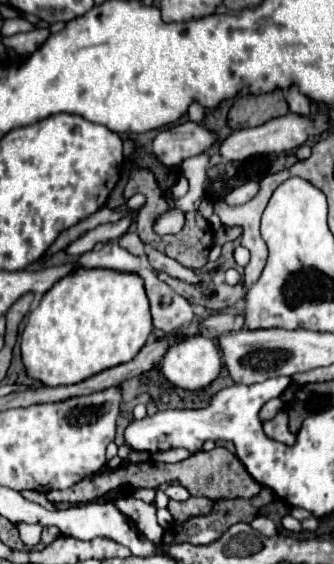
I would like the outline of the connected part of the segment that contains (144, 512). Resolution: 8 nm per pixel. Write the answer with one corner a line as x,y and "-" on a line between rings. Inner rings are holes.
125,496
115,500
115,506
121,514
137,522
137,528
151,540
151,542
161,542
163,538
163,528
159,526
155,518
155,504
145,504
143,500
137,500
133,496

